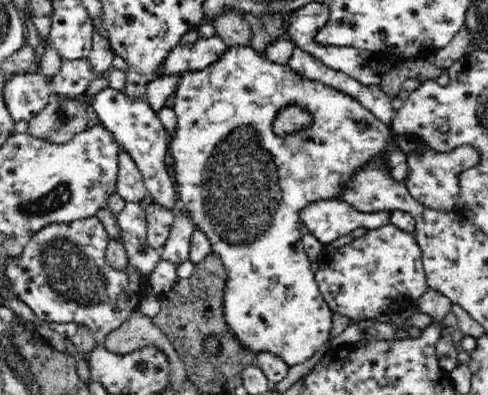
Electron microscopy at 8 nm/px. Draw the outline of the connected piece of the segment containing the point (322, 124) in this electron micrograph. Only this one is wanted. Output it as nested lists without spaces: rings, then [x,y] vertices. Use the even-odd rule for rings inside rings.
[[[249,45],[226,48],[226,52],[216,62],[199,71],[184,71],[179,73],[180,79],[174,91],[173,106],[177,116],[176,131],[170,136],[168,144],[168,162],[170,172],[173,175],[175,189],[180,206],[191,216],[196,228],[200,229],[211,242],[212,253],[220,255],[221,261],[227,270],[227,286],[223,292],[223,315],[227,325],[232,328],[236,339],[244,344],[244,347],[252,353],[272,353],[283,359],[288,367],[296,366],[311,359],[316,351],[327,342],[332,329],[332,314],[328,303],[321,296],[319,286],[316,284],[315,273],[310,269],[310,260],[301,243],[299,229],[300,211],[313,202],[326,199],[340,199],[347,182],[351,181],[356,172],[366,168],[370,162],[380,159],[384,165],[388,165],[388,174],[398,182],[405,182],[409,170],[407,155],[396,143],[398,135],[387,123],[382,122],[372,114],[371,110],[364,108],[355,98],[344,94],[339,90],[326,86],[323,82],[304,78],[302,74],[296,74],[290,66],[279,65],[268,60]],[[288,105],[298,105],[300,109],[306,109],[312,122],[308,126],[301,127],[294,135],[278,136],[274,132],[275,118],[282,108]]]

